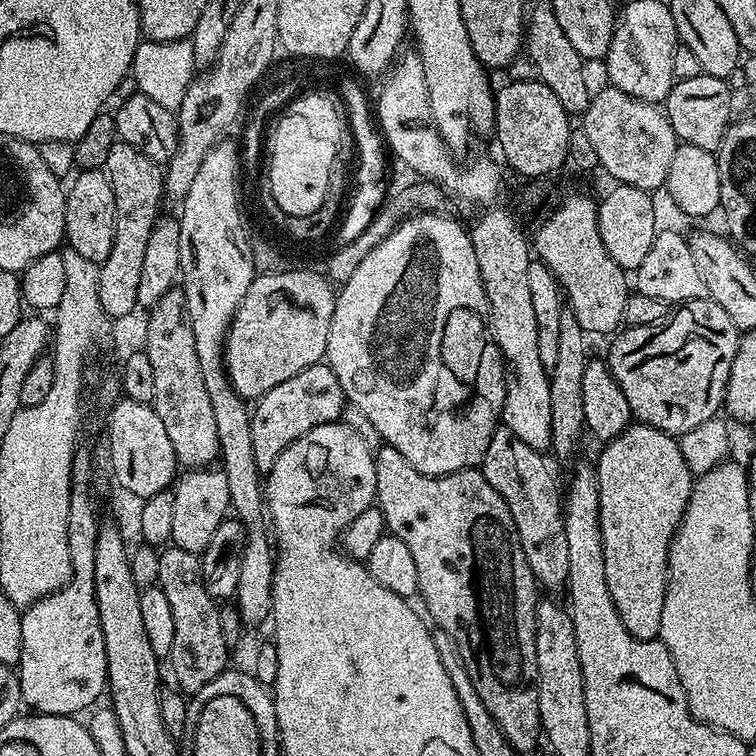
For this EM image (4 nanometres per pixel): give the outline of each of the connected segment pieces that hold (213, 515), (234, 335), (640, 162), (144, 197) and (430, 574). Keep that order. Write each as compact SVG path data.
M209 466L181 471L171 491L174 494L174 515L170 518L171 543L182 550L190 550L190 554L200 556L206 546L210 546L214 530L218 530L232 506L230 485L226 482L224 469L220 466Z
M292 266L283 272L261 272L250 282L250 290L246 290L242 306L238 306L228 331L228 341L224 343L224 366L228 370L232 388L245 402L259 400L274 390L278 382L286 382L286 378L294 378L294 374L306 370L306 366L314 366L325 359L324 351L337 293L321 273L320 276L316 272Z
M611 86L596 91L591 95L587 110L581 115L581 131L589 135L594 150L598 153L601 169L607 171L617 183L638 186L644 191L657 191L667 183L670 163L674 158L674 150L678 143L673 127L667 118L667 113L657 105L646 103Z
M117 142L110 148L103 171L107 172L108 181L114 190L116 225L114 226L114 246L103 264L100 265L98 298L102 302L104 313L110 318L115 318L130 313L130 310L138 304L138 281L142 278L142 262L146 255L146 245L150 242L150 230L154 230L156 221L161 215L160 203L165 203L166 200L164 194L165 169L146 153L134 150L134 146Z
M381 446L375 449L374 455L375 503L384 515L385 529L402 538L414 558L418 569L418 596L424 599L427 619L451 638L464 669L470 674L470 682L474 682L474 690L478 690L478 698L482 698L486 710L490 710L490 718L498 722L513 750L517 754L534 751L536 739L539 741L542 736L536 685L538 585L526 562L526 554L522 554L522 542L518 542L518 530L506 502L502 502L502 494L498 494L498 490L486 482L483 471L476 468L464 468L445 476L427 476L414 470L393 448Z

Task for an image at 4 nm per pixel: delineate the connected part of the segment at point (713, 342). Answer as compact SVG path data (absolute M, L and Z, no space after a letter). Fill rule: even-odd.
M691 300L673 307L664 323L617 331L606 363L618 386L622 386L633 417L678 438L686 430L713 419L719 413L716 411L724 408L730 366L741 335L741 329L734 326L730 314L718 302Z

